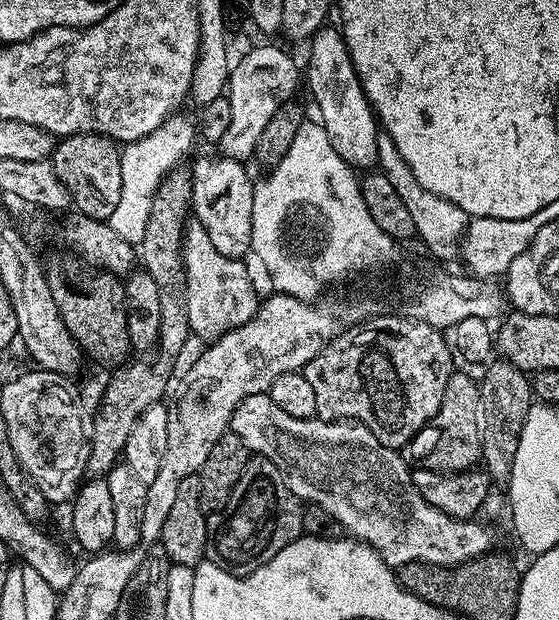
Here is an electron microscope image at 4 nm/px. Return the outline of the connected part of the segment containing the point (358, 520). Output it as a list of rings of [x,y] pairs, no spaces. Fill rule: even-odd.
[[[263,393],[253,395],[252,397],[244,397],[244,401],[240,401],[240,405],[232,413],[230,418],[229,430],[236,436],[240,437],[240,441],[244,441],[246,448],[255,456],[272,461],[272,465],[276,465],[280,469],[280,473],[284,477],[284,481],[288,485],[288,489],[292,489],[292,493],[297,499],[301,499],[303,504],[314,504],[320,506],[329,515],[329,518],[339,523],[343,527],[347,536],[356,538],[362,543],[373,549],[386,564],[392,568],[400,568],[409,563],[431,563],[432,565],[440,565],[441,567],[459,567],[462,563],[469,563],[472,559],[479,559],[481,555],[487,554],[491,550],[490,547],[494,543],[494,535],[485,527],[484,524],[478,523],[474,519],[457,519],[456,517],[448,517],[448,513],[440,513],[440,509],[436,509],[432,505],[428,505],[428,501],[424,501],[424,497],[420,497],[420,493],[412,485],[412,477],[410,476],[411,468],[408,466],[407,460],[402,459],[397,450],[392,447],[385,447],[380,441],[376,441],[376,437],[362,423],[353,421],[343,421],[341,419],[301,419],[300,417],[292,417],[292,413],[284,413],[284,409],[280,409],[280,405],[276,405],[276,401],[272,401],[269,394]]]

